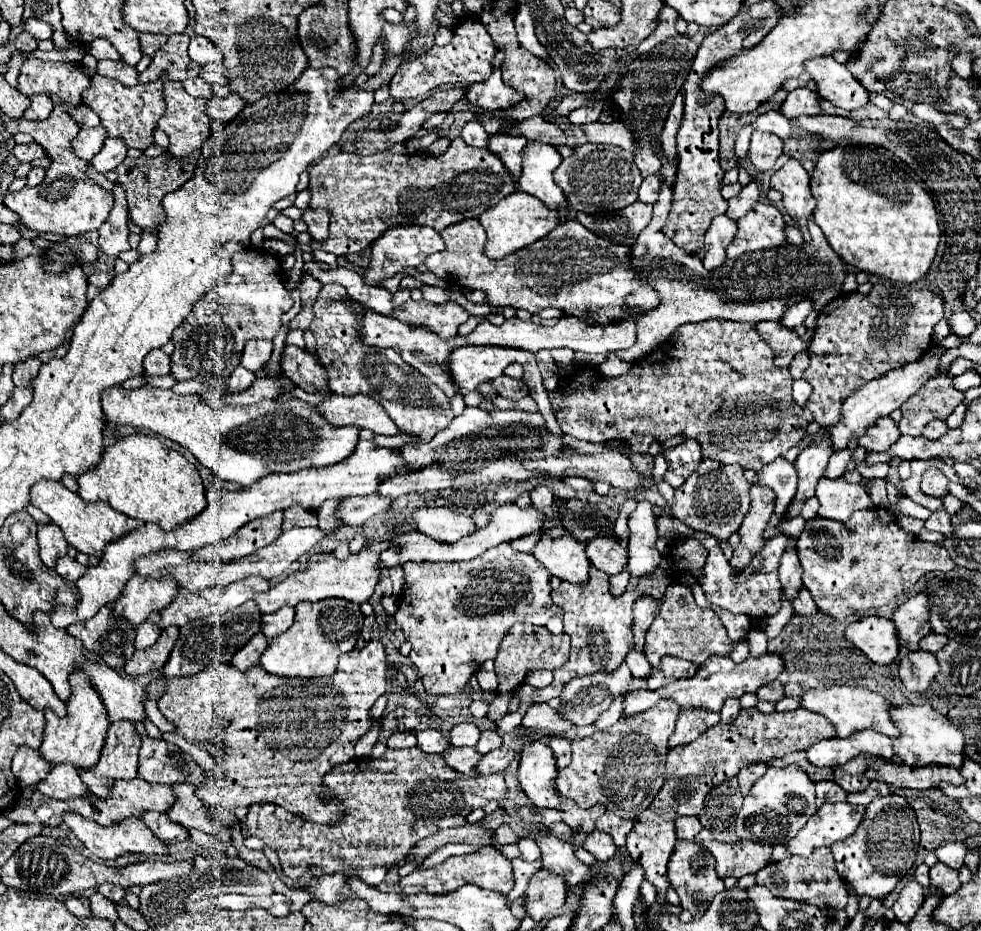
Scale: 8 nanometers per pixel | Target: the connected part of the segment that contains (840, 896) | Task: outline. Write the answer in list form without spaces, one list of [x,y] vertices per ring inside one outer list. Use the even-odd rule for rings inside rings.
[[[818,848],[808,858],[788,856],[782,862],[770,862],[770,866],[758,870],[756,882],[766,886],[778,898],[804,900],[814,906],[820,906],[824,914],[846,908],[846,886],[842,878],[838,878],[838,872],[834,870],[834,856],[830,848]]]

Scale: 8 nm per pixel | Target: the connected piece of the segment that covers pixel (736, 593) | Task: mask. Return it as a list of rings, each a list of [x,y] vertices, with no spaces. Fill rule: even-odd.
[[[776,534],[772,540],[766,542],[766,546],[752,558],[750,566],[746,566],[744,574],[734,576],[732,566],[724,560],[724,554],[720,548],[710,550],[704,566],[704,580],[702,590],[710,604],[730,610],[732,614],[748,614],[752,618],[764,616],[764,614],[776,614],[780,608],[780,580],[778,580],[778,562],[782,552],[786,550],[788,536]]]

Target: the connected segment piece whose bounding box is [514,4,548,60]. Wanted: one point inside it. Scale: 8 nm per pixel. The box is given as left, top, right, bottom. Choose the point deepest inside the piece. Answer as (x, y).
(524, 24)

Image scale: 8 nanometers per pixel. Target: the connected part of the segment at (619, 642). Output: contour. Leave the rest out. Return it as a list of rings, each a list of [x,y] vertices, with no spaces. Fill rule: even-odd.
[[[664,557],[663,561],[658,565],[652,578],[631,577],[626,591],[622,596],[614,598],[610,594],[610,584],[608,584],[608,576],[604,572],[600,572],[598,568],[590,566],[592,576],[590,582],[586,582],[586,586],[574,586],[570,582],[562,582],[558,590],[552,590],[552,602],[562,610],[562,620],[564,620],[564,632],[572,638],[572,650],[570,650],[570,660],[554,670],[554,680],[550,686],[546,688],[534,688],[530,684],[522,684],[516,688],[516,698],[520,700],[520,708],[518,708],[518,716],[524,716],[526,710],[538,702],[548,702],[554,696],[562,694],[562,688],[566,686],[566,682],[570,678],[576,676],[588,676],[588,674],[596,674],[596,672],[612,672],[616,670],[624,656],[634,648],[634,640],[632,640],[632,604],[634,600],[638,600],[638,596],[642,594],[650,594],[654,596],[658,602],[662,602],[664,590],[668,584],[673,583],[672,574],[669,576],[670,566],[668,557]]]

